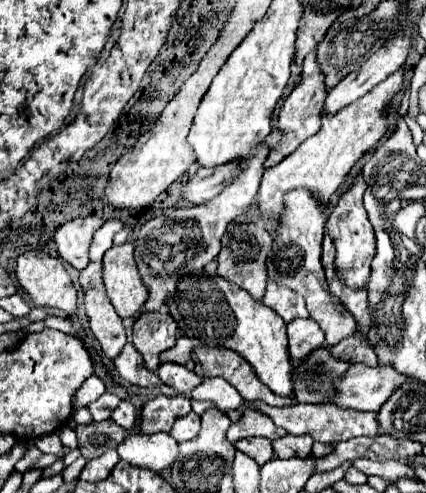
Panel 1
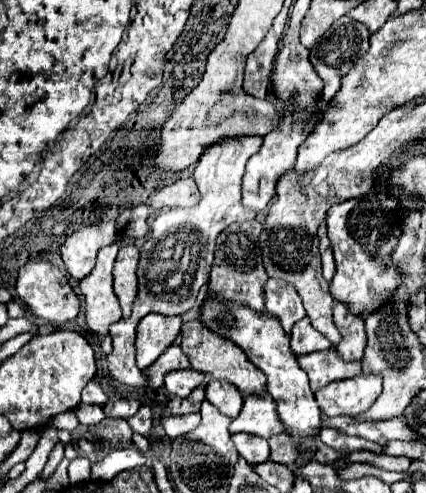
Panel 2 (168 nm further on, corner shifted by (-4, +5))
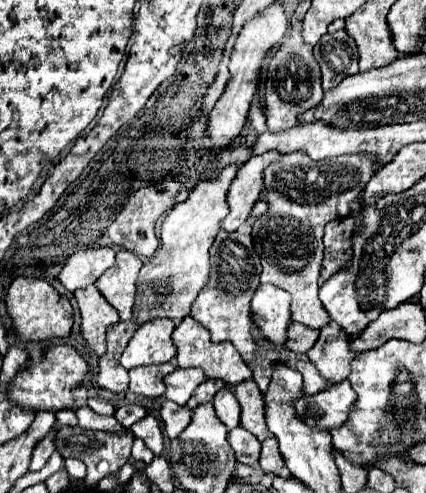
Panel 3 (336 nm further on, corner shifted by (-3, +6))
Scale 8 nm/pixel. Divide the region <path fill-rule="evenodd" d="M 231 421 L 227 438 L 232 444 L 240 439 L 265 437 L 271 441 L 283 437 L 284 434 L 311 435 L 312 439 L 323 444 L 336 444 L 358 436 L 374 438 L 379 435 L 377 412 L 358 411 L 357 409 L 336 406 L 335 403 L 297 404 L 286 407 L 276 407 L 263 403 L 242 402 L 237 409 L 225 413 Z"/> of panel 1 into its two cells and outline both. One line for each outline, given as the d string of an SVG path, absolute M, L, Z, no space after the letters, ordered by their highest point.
M260 400L254 402L242 402L237 409L227 411L225 414L233 423L239 423L246 410L256 410L266 415L273 421L276 427L284 428L287 434L311 435L312 439L323 444L336 444L358 436L374 438L379 435L377 425L377 412L358 411L357 409L336 406L335 403L297 404L286 407L276 407L263 403Z
M246 410L239 423L230 424L227 438L232 444L237 443L240 439L252 437L265 437L274 442L284 434L287 434L287 431L284 428L276 427L266 415L256 410Z

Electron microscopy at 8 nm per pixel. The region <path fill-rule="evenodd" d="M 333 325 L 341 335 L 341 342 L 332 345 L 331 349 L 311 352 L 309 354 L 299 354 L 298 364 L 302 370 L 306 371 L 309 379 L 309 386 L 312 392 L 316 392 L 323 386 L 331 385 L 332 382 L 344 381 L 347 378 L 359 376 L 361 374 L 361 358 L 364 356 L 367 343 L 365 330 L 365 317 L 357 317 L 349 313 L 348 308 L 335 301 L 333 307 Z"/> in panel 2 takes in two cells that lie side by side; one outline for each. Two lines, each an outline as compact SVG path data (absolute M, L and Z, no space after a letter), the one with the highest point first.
M335 301L333 307L333 325L341 335L341 342L331 349L343 362L361 361L367 343L365 317L349 313L348 308Z
M332 349L299 354L298 364L306 371L309 386L316 392L332 382L344 381L361 374L361 361L343 362Z

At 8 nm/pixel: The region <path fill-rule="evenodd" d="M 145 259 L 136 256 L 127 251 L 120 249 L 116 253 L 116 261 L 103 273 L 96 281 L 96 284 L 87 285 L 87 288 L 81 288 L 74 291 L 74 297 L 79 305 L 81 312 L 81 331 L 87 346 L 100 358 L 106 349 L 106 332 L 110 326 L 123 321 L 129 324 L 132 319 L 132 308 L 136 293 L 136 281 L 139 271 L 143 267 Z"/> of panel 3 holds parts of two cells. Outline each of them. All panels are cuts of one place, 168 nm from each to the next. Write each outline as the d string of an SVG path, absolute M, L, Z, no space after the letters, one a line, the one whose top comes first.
M121 248L115 263L96 281L99 292L115 307L120 321L127 324L132 319L136 281L144 262L145 259Z
M97 284L87 285L74 291L81 312L81 331L87 346L100 358L106 349L106 332L110 326L120 322L115 307L99 292Z

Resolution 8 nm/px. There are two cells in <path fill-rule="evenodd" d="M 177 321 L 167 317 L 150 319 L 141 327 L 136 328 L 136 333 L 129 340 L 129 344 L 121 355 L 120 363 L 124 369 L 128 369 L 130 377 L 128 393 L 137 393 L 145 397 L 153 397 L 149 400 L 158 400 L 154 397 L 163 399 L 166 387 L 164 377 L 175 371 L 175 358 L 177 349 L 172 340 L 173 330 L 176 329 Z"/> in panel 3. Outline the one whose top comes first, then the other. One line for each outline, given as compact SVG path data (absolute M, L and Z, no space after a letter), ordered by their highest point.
M167 317L150 319L129 340L129 344L121 355L120 363L124 369L163 364L175 361L177 349L172 340L177 321Z
M175 361L163 364L151 364L135 367L128 370L130 377L128 385L128 393L137 393L137 395L145 395L145 397L153 397L149 400L158 400L154 397L163 399L166 387L164 377L175 371Z

